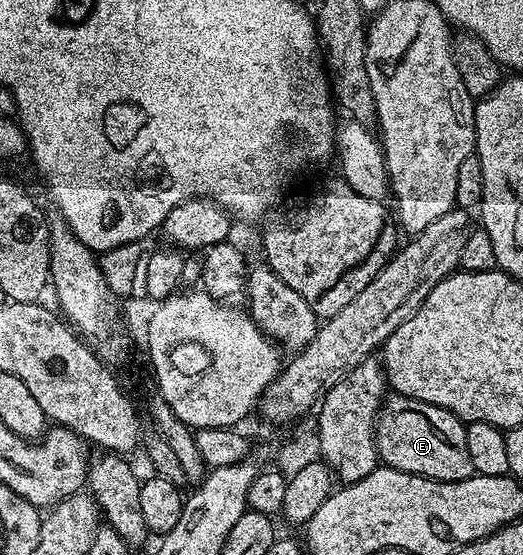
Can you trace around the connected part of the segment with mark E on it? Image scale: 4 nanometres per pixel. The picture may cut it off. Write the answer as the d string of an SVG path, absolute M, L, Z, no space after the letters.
M386 395L377 418L377 454L384 467L428 480L455 482L474 475L471 453L467 451L465 424L459 417L439 406L406 396Z

